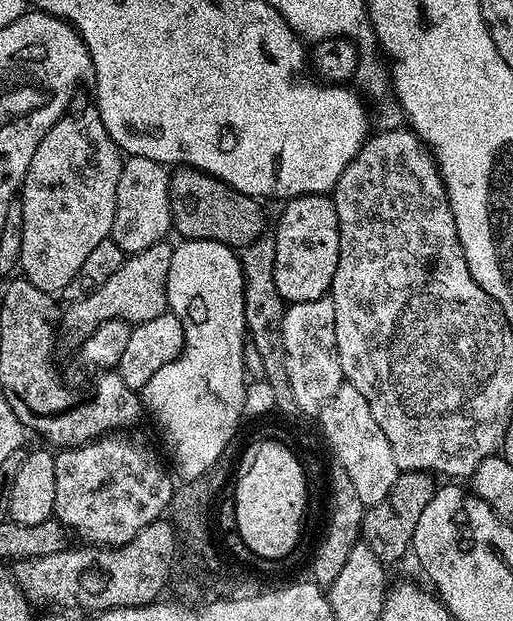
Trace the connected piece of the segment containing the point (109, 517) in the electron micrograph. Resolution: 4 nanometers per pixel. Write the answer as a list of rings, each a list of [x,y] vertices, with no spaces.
[[[108,433],[92,443],[80,447],[68,447],[55,455],[56,492],[54,518],[62,523],[64,528],[76,540],[87,545],[100,547],[123,547],[145,525],[154,523],[168,510],[173,492],[173,482],[163,472],[163,467],[143,447],[138,447],[131,439],[126,439],[123,433]]]

